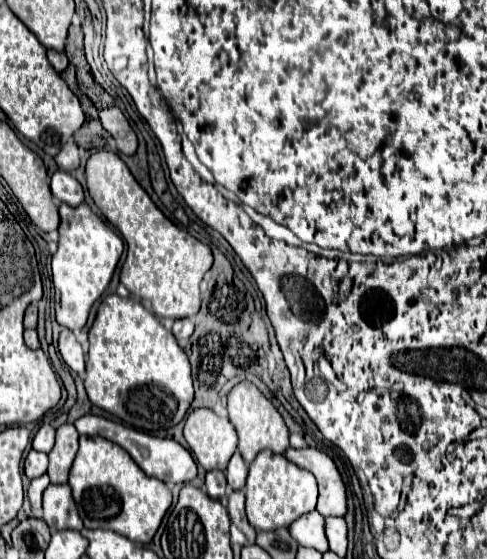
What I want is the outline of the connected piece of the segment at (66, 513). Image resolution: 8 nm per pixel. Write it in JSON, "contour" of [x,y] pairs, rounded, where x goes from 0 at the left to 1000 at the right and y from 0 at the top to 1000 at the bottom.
{"contour":[[[99,868],[90,878],[90,932],[107,950],[115,946],[168,946],[144,868]]]}

